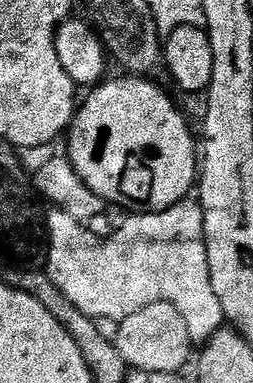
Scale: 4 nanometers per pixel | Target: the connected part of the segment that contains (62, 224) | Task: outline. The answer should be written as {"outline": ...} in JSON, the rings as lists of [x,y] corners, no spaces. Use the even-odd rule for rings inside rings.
{"outline":[[[65,154],[54,155],[51,159],[46,159],[38,167],[38,172],[33,172],[32,182],[34,190],[47,204],[52,203],[59,207],[62,211],[50,211],[46,217],[46,234],[48,236],[48,250],[44,255],[44,274],[50,278],[52,285],[56,285],[56,289],[60,289],[60,293],[64,293],[64,297],[68,297],[68,301],[72,301],[72,305],[76,305],[76,309],[80,309],[80,313],[87,315],[89,319],[100,317],[114,318],[119,321],[127,319],[132,313],[136,313],[140,308],[148,306],[150,303],[171,303],[176,305],[176,309],[180,309],[180,317],[184,317],[184,322],[188,324],[188,333],[191,340],[205,341],[211,338],[215,332],[223,330],[224,320],[222,318],[222,310],[220,309],[220,297],[214,295],[212,289],[212,277],[208,273],[208,249],[206,248],[206,238],[204,237],[204,213],[202,212],[201,203],[193,198],[187,197],[181,203],[172,205],[163,211],[147,211],[145,213],[134,213],[126,219],[120,226],[110,234],[106,239],[98,239],[86,227],[86,222],[97,215],[107,214],[108,205],[96,193],[92,193],[92,189],[88,189],[88,185],[84,185],[84,181],[80,177],[80,173],[76,173],[76,169],[72,165],[72,161]]]}

